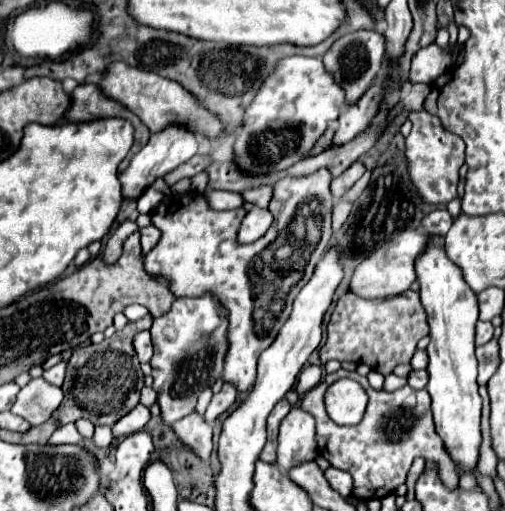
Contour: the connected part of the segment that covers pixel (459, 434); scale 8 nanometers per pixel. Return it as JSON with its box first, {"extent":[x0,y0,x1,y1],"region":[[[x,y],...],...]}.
{"extent":[415,238,481,490],"region":[[[429,238],[425,250],[415,260],[415,274],[421,292],[421,304],[427,312],[431,326],[429,354],[429,384],[431,412],[435,430],[443,440],[447,454],[461,474],[459,486],[463,490],[475,490],[477,478],[471,476],[477,470],[481,448],[481,396],[477,392],[477,360],[475,360],[475,322],[477,322],[477,296],[463,280],[461,270],[449,262],[443,244]]]}

